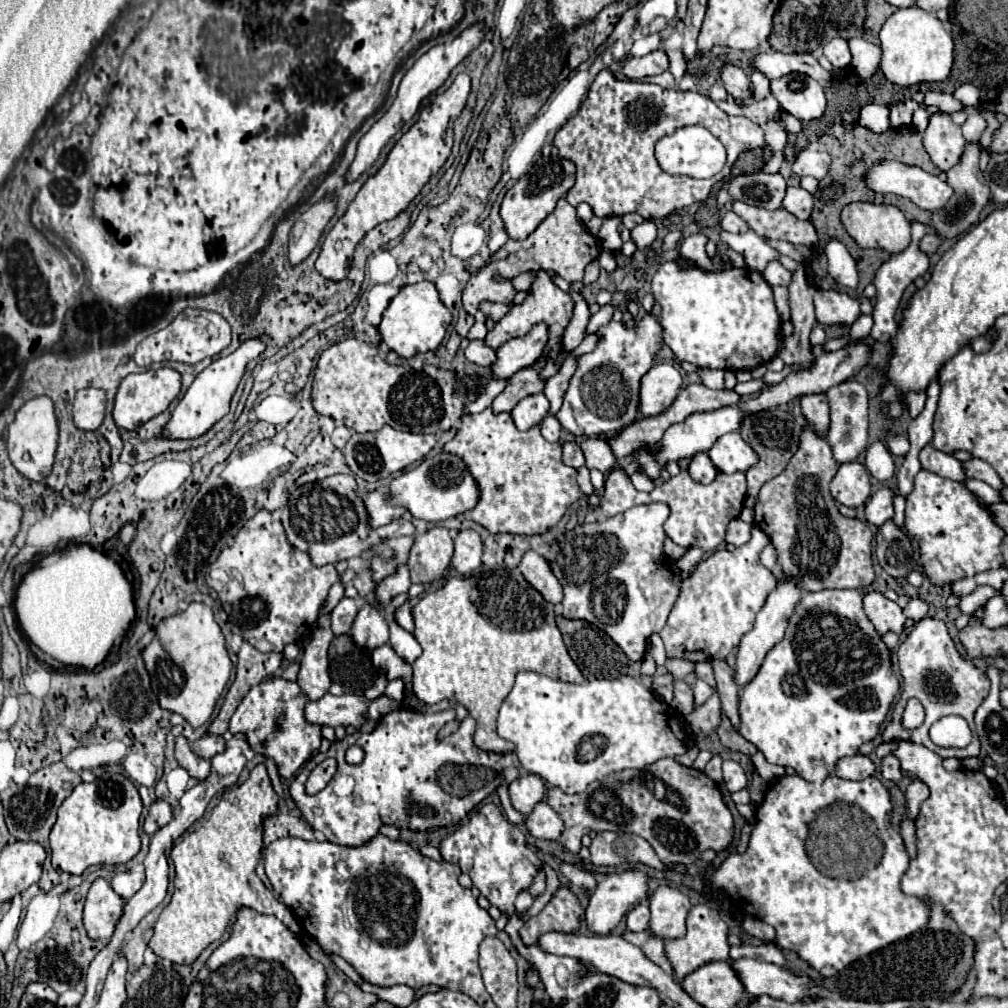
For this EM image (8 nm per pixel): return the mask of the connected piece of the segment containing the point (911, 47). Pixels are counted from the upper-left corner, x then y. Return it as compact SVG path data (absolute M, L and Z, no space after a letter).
M920 7L898 9L888 17L880 31L882 41L882 63L880 69L884 77L900 87L910 87L924 81L944 81L950 75L954 61L952 35L944 29L940 19L926 13Z

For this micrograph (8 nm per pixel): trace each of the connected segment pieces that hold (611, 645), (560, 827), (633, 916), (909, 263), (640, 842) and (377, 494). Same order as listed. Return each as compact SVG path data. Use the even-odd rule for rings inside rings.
M562 615L556 617L556 625L560 627L560 633L564 635L564 643L568 647L568 653L572 655L572 661L580 667L586 679L618 679L626 675L628 659L624 651L604 633L600 633L594 625L586 621L570 621L570 619L564 619Z
M542 801L526 817L526 827L528 827L530 835L534 835L538 839L556 841L564 831L564 821L560 819L560 815L556 815L556 811L552 807L548 807L546 801Z
M642 901L640 905L636 905L628 915L626 915L626 923L630 931L644 931L648 927L650 921L650 909L648 909L648 901Z
M912 223L912 243L910 243L902 253L892 255L892 257L876 271L874 285L876 285L876 289L878 289L878 293L876 293L878 301L876 301L876 305L874 305L874 313L872 313L872 317L874 317L874 327L872 327L872 333L870 333L870 337L872 337L874 341L890 343L890 341L896 337L898 327L896 327L896 323L894 323L894 315L896 315L896 309L898 309L898 305L900 305L900 301L902 301L904 289L906 289L916 277L922 277L922 275L928 271L928 267L930 267L928 255L924 255L924 251L920 251L920 239L922 239L926 233L928 233L928 227L926 227L926 225L922 225L922 223Z
M600 831L594 835L590 845L590 861L594 865L622 865L622 863L644 863L654 869L664 869L660 859L656 857L650 843L632 833L614 833Z
M382 487L382 489L376 489L372 493L366 495L364 503L366 503L366 509L370 513L370 525L372 527L380 527L380 525L388 525L390 521L398 519L404 515L404 507L392 507L388 503L390 495L388 495L388 489Z

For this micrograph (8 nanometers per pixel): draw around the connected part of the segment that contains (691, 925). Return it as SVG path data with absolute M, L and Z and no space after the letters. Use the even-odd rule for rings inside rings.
M694 905L688 913L686 919L686 935L678 937L678 939L666 939L664 947L666 947L666 955L674 967L676 979L684 979L688 973L692 973L694 969L712 963L712 961L728 961L728 925L722 921L722 917L718 915L716 909L708 907L708 905Z

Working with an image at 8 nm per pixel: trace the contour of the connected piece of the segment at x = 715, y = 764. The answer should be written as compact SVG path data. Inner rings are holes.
M714 755L707 763L705 767L706 769L704 769L704 773L720 786L722 786L723 783L723 775L721 769L722 763L722 758L719 755Z

